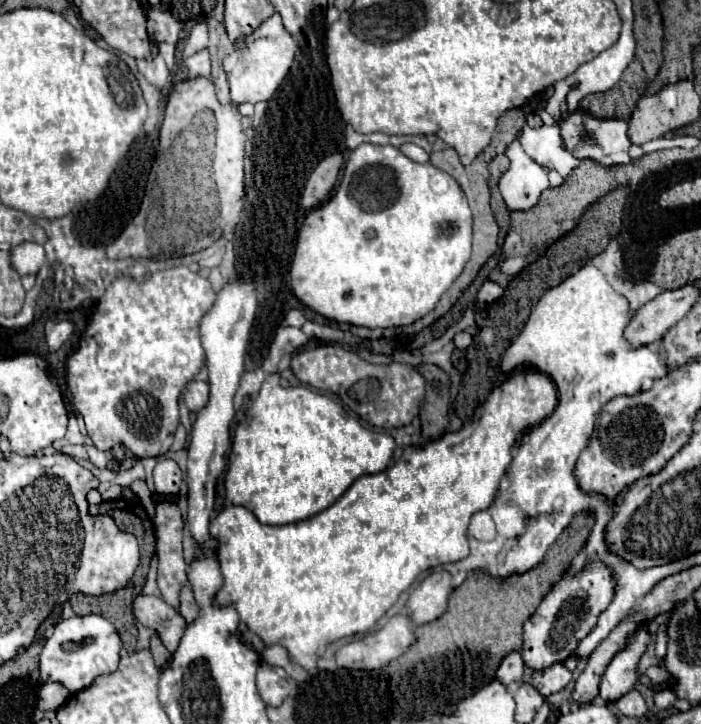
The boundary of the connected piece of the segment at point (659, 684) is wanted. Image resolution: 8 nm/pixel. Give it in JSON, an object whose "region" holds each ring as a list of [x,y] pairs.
{"region":[[[650,666],[644,674],[650,678],[654,692],[674,688],[674,682],[676,682],[676,680],[674,680],[674,676],[666,670],[666,666]]]}

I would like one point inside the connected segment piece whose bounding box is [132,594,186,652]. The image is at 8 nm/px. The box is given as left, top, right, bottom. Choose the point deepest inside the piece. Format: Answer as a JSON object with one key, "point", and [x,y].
{"point":[152,612]}

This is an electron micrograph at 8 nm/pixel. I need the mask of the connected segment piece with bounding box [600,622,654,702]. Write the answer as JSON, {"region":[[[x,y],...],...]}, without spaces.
{"region":[[[642,622],[636,632],[628,636],[628,642],[622,650],[618,650],[602,674],[600,682],[600,698],[610,702],[612,698],[620,698],[634,688],[638,680],[638,662],[646,648],[652,644],[652,622]]]}

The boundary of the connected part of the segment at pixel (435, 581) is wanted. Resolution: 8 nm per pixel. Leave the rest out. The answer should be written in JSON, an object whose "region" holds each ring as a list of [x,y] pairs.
{"region":[[[446,570],[432,572],[410,594],[406,610],[412,614],[416,626],[432,622],[446,612],[448,596],[450,596],[450,590],[452,590],[450,582],[452,582],[450,572],[446,572]]]}

